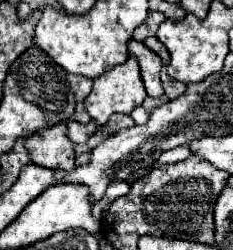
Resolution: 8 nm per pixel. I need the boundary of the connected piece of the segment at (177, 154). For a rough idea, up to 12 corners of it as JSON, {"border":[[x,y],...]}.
{"border":[[187,146],[163,152],[155,166],[175,164],[189,158],[193,152]]}

